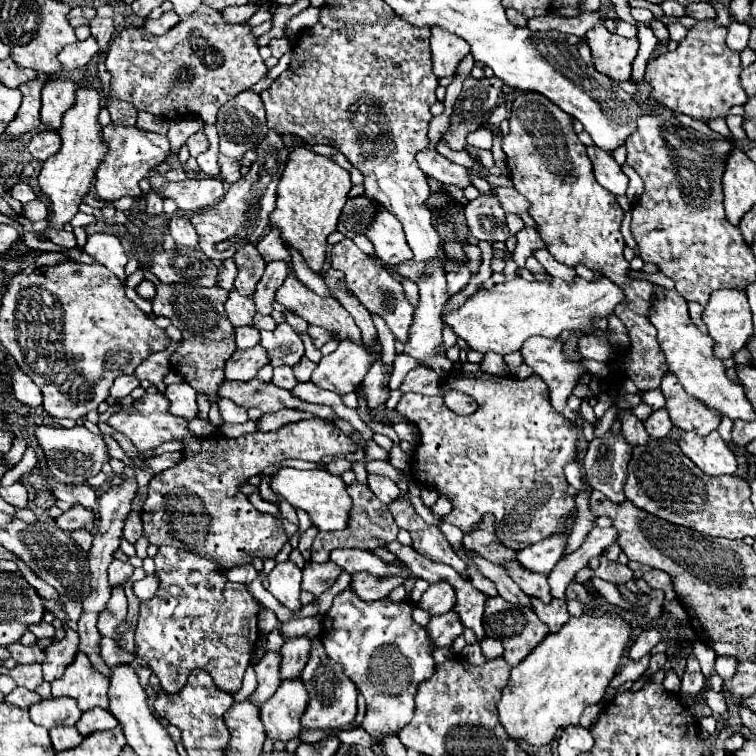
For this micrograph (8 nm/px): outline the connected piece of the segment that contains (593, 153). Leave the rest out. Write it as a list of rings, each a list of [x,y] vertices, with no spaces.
[[[589,146],[587,148],[587,156],[591,158],[593,162],[593,172],[595,172],[595,180],[607,188],[609,192],[613,192],[615,196],[623,196],[625,190],[627,190],[627,176],[623,174],[621,166],[613,160],[611,154],[603,152],[601,148],[595,148],[595,146]]]

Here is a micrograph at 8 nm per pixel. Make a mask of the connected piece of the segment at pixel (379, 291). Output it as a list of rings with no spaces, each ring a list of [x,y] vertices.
[[[345,238],[343,242],[339,242],[331,248],[331,266],[337,268],[339,272],[343,272],[343,276],[345,276],[343,282],[345,282],[345,288],[349,290],[349,294],[353,294],[367,310],[373,308],[373,312],[379,314],[387,322],[387,326],[393,330],[395,340],[405,344],[409,338],[409,326],[413,320],[413,306],[405,298],[405,290],[403,290],[401,282],[397,282],[387,270],[383,270],[367,254],[363,254],[349,238]]]

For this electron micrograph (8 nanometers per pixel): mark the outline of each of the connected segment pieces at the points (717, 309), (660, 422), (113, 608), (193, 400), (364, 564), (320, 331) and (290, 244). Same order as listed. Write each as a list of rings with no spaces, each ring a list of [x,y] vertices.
[[[715,290],[703,310],[703,322],[715,340],[715,358],[731,358],[753,334],[747,296],[741,290]]]
[[[665,408],[663,410],[655,410],[643,424],[645,424],[645,430],[647,430],[649,438],[653,438],[653,440],[665,438],[669,434],[671,426],[673,426]]]
[[[113,588],[111,600],[109,600],[105,612],[101,612],[99,622],[97,622],[97,628],[99,628],[101,636],[117,640],[117,626],[121,622],[125,622],[125,616],[127,616],[125,592],[123,592],[123,588]]]
[[[187,382],[167,386],[165,396],[171,402],[169,412],[173,416],[181,416],[187,420],[197,416],[197,392],[193,392],[193,388]]]
[[[351,548],[351,550],[333,550],[331,552],[331,560],[341,566],[345,572],[349,574],[357,574],[357,572],[369,572],[377,578],[385,576],[393,576],[389,572],[389,564],[383,562],[377,554],[369,552],[369,550],[357,550],[357,548]]]
[[[309,326],[309,330],[307,330],[307,334],[311,336],[311,340],[313,340],[313,344],[315,344],[315,348],[321,348],[325,342],[329,342],[331,340],[331,336],[329,336],[329,332],[325,330],[325,328],[319,328],[319,326]]]
[[[303,146],[291,150],[285,172],[277,186],[277,208],[269,214],[269,226],[279,228],[283,244],[287,248],[295,248],[315,274],[323,270],[327,236],[335,232],[349,190],[349,172],[337,166],[331,158],[319,156],[313,150],[305,150]]]

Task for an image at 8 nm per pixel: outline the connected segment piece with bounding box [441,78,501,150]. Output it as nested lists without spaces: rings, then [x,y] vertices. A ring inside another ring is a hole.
[[[499,78],[465,80],[463,94],[455,102],[451,126],[441,140],[447,142],[453,150],[463,150],[467,134],[481,128],[481,122],[485,122],[497,106],[499,90]]]

